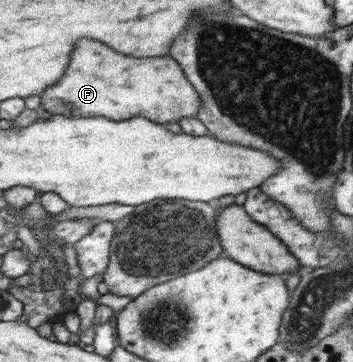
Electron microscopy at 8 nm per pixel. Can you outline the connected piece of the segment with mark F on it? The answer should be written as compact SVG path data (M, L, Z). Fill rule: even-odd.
M81 40L69 76L57 88L41 94L40 109L52 116L105 116L115 121L144 117L157 124L177 123L199 116L201 109L202 96L187 78L181 64L173 58L133 58L97 40Z

